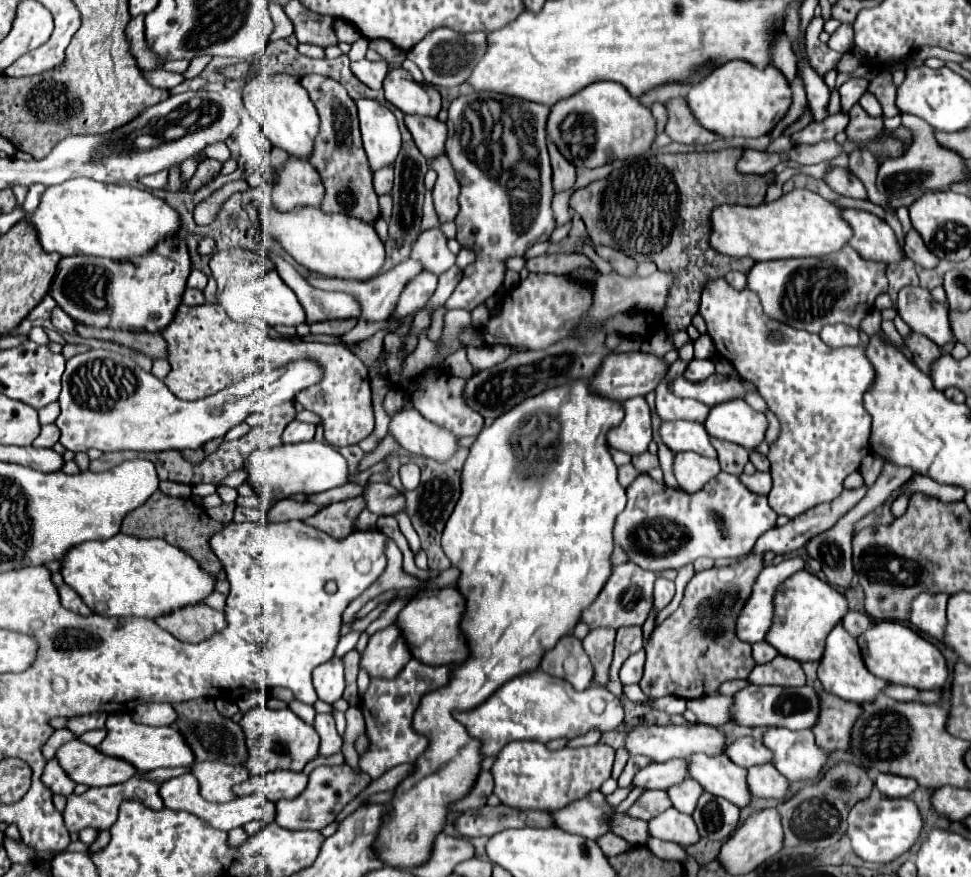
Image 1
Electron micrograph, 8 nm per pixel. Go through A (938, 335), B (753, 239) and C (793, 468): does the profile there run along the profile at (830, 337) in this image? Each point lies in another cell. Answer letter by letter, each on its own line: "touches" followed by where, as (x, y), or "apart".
A: apart
B: apart
C: touches (835, 347)

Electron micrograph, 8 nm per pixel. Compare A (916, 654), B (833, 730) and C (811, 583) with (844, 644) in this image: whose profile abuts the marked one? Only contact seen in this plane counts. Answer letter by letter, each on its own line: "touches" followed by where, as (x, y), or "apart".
A: touches (868, 668)
B: touches (840, 697)
C: touches (826, 640)

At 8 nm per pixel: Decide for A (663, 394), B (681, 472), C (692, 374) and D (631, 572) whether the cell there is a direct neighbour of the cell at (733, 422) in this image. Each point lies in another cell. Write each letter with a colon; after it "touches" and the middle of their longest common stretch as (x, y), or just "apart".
A: touches (707, 415)
B: apart
C: apart
D: apart

